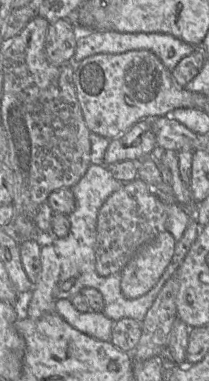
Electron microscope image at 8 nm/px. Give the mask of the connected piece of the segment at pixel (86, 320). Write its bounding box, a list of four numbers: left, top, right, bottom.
[57,299,115,342]

